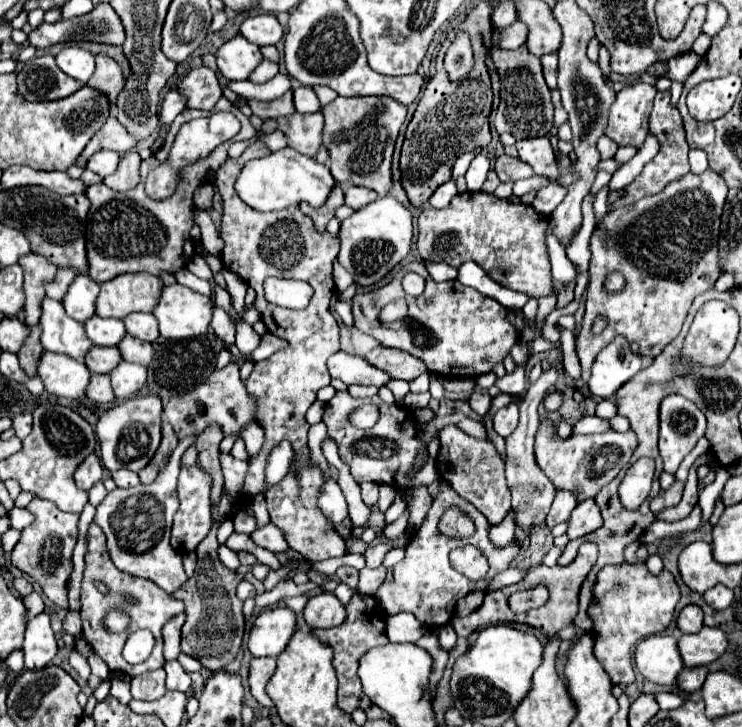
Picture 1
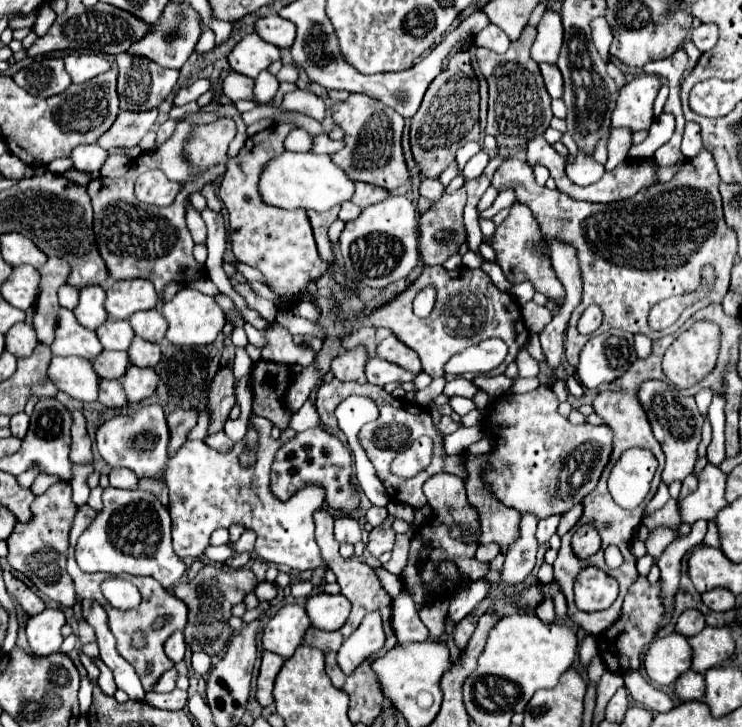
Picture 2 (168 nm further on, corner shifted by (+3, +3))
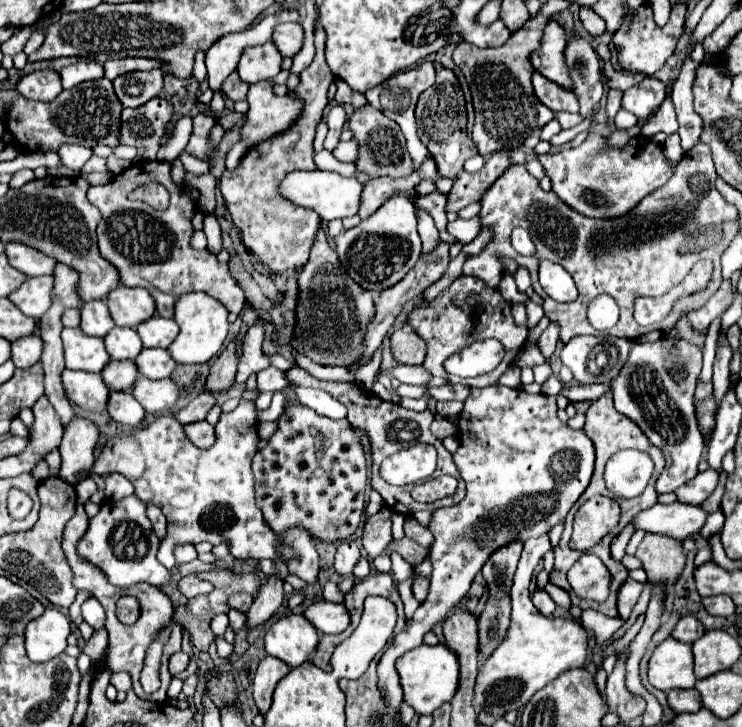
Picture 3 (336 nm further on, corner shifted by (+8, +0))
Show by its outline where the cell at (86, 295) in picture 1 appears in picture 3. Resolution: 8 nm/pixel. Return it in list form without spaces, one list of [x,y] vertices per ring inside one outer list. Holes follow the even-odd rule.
[[[90,300],[84,302],[80,308],[80,328],[88,334],[88,336],[106,336],[112,328],[114,322],[108,314],[108,306],[104,300]]]

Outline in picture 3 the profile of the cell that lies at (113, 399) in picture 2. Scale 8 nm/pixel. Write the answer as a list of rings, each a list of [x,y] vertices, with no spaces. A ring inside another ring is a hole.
[[[112,392],[106,412],[112,420],[130,426],[138,426],[146,414],[144,408],[136,402],[136,398],[130,396],[130,392]]]

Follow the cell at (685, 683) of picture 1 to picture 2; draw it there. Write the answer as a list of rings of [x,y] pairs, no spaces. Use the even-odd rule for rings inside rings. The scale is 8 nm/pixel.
[[[683,673],[677,681],[675,681],[675,695],[679,697],[679,701],[701,701],[705,695],[705,681],[703,675],[699,673]]]

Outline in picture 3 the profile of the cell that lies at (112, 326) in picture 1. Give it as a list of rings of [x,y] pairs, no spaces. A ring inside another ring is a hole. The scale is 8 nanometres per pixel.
[[[114,326],[112,332],[104,336],[104,342],[112,360],[134,360],[142,350],[140,336],[132,328]]]

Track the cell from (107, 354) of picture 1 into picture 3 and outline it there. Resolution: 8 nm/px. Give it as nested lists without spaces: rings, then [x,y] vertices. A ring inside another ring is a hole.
[[[112,360],[108,362],[108,368],[104,368],[104,372],[100,374],[110,390],[128,390],[136,380],[138,370],[132,360]]]

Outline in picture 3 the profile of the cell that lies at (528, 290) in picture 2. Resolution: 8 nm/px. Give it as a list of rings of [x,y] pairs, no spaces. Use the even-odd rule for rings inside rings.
[[[518,268],[518,272],[514,274],[514,280],[516,280],[516,286],[518,286],[518,292],[526,292],[530,288],[530,274],[526,268]]]

